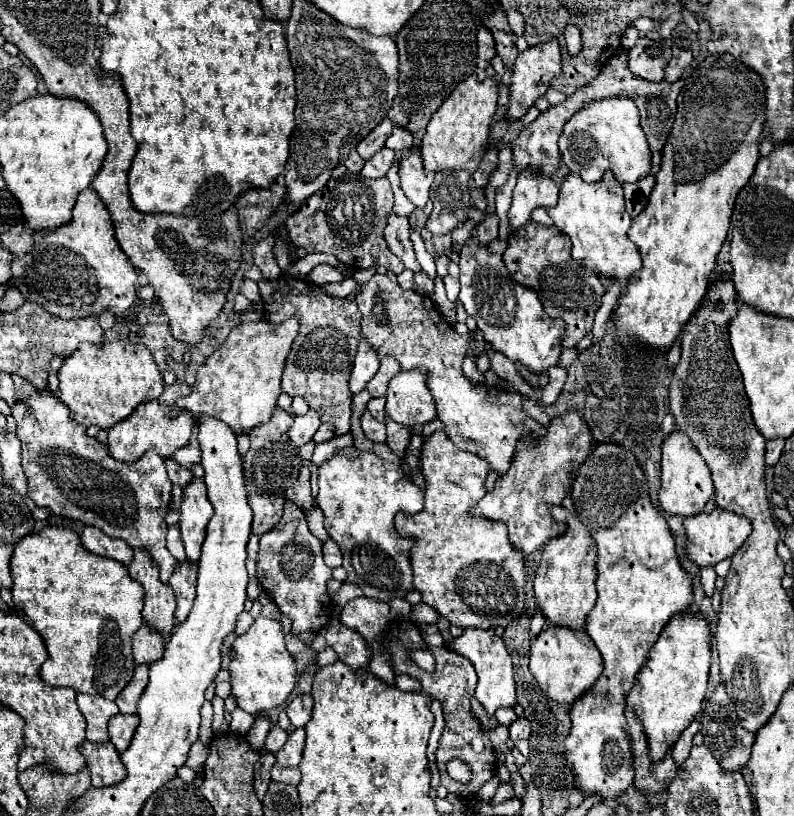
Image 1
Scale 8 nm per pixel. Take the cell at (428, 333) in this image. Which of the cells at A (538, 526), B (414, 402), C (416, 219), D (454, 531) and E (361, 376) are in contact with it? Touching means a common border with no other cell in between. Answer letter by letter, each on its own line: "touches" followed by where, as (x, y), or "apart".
A: touches (516, 449)
B: touches (427, 386)
C: apart
D: touches (466, 450)
E: touches (371, 346)

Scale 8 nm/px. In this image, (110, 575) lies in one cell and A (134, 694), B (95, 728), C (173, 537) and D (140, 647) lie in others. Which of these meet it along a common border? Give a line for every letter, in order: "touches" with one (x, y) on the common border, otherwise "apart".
A: touches (127, 683)
B: touches (96, 694)
C: apart
D: touches (130, 644)

